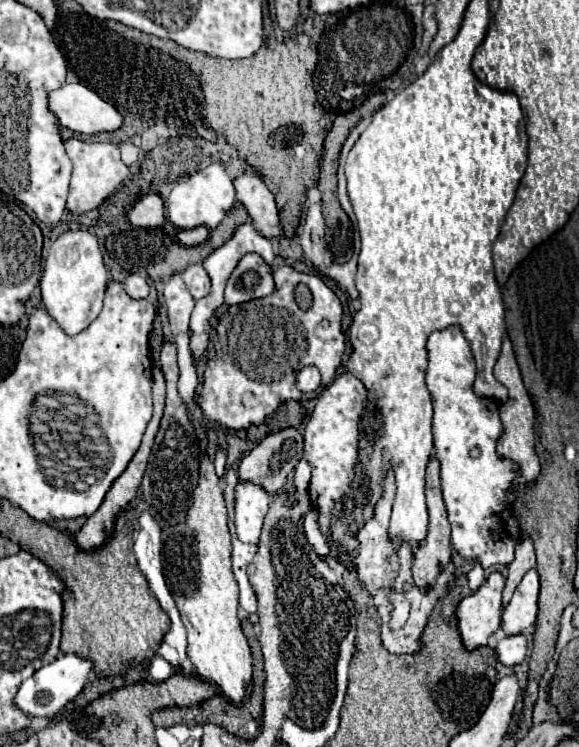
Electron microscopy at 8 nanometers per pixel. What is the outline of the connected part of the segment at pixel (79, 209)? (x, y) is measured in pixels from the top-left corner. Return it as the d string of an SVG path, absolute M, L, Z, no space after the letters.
M68 139L64 141L66 153L74 165L72 179L70 179L70 193L66 201L66 209L74 215L86 213L96 209L130 173L130 169L122 163L118 145L112 143L86 143L80 139Z

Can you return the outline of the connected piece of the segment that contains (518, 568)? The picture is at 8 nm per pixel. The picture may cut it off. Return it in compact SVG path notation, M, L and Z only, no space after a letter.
M522 537L518 541L516 547L516 557L514 561L508 565L508 577L506 577L506 585L504 585L504 593L502 593L502 607L508 605L514 589L518 587L520 579L524 577L524 573L528 569L536 567L536 555L534 555L534 545L530 537Z

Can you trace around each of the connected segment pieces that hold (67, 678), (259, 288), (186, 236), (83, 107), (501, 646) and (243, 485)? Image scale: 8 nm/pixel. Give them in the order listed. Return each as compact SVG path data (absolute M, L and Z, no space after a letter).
M64 653L56 661L38 669L32 677L28 677L16 695L16 705L26 711L30 717L54 717L64 705L68 705L86 685L90 673L94 671L94 663L90 659L82 659L76 653Z
M244 255L228 279L224 301L226 305L240 305L250 299L266 297L274 291L270 267L260 255Z
M194 227L194 229L190 229L190 231L180 231L178 233L178 241L182 243L182 245L186 245L186 247L192 247L192 245L200 245L200 243L204 243L206 239L208 239L208 229L206 227Z
M66 83L52 91L50 109L56 113L60 125L86 135L116 131L124 123L122 113L114 105L82 83Z
M510 635L504 637L496 647L498 661L506 667L514 667L524 661L526 657L526 637L524 635Z
M238 481L234 497L236 497L234 505L236 537L244 543L258 543L262 521L270 505L270 493L264 487L258 487L258 483Z

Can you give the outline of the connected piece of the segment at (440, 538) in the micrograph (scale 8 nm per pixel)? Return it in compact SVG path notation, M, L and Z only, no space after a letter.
M430 457L428 467L426 467L426 507L428 507L428 535L424 539L424 543L420 545L420 549L414 549L414 557L412 557L412 575L414 575L414 583L420 585L424 591L430 589L430 585L436 581L436 575L440 573L442 567L446 567L450 563L450 523L446 517L446 507L444 507L444 499L442 499L442 491L440 491L440 463L436 457Z

